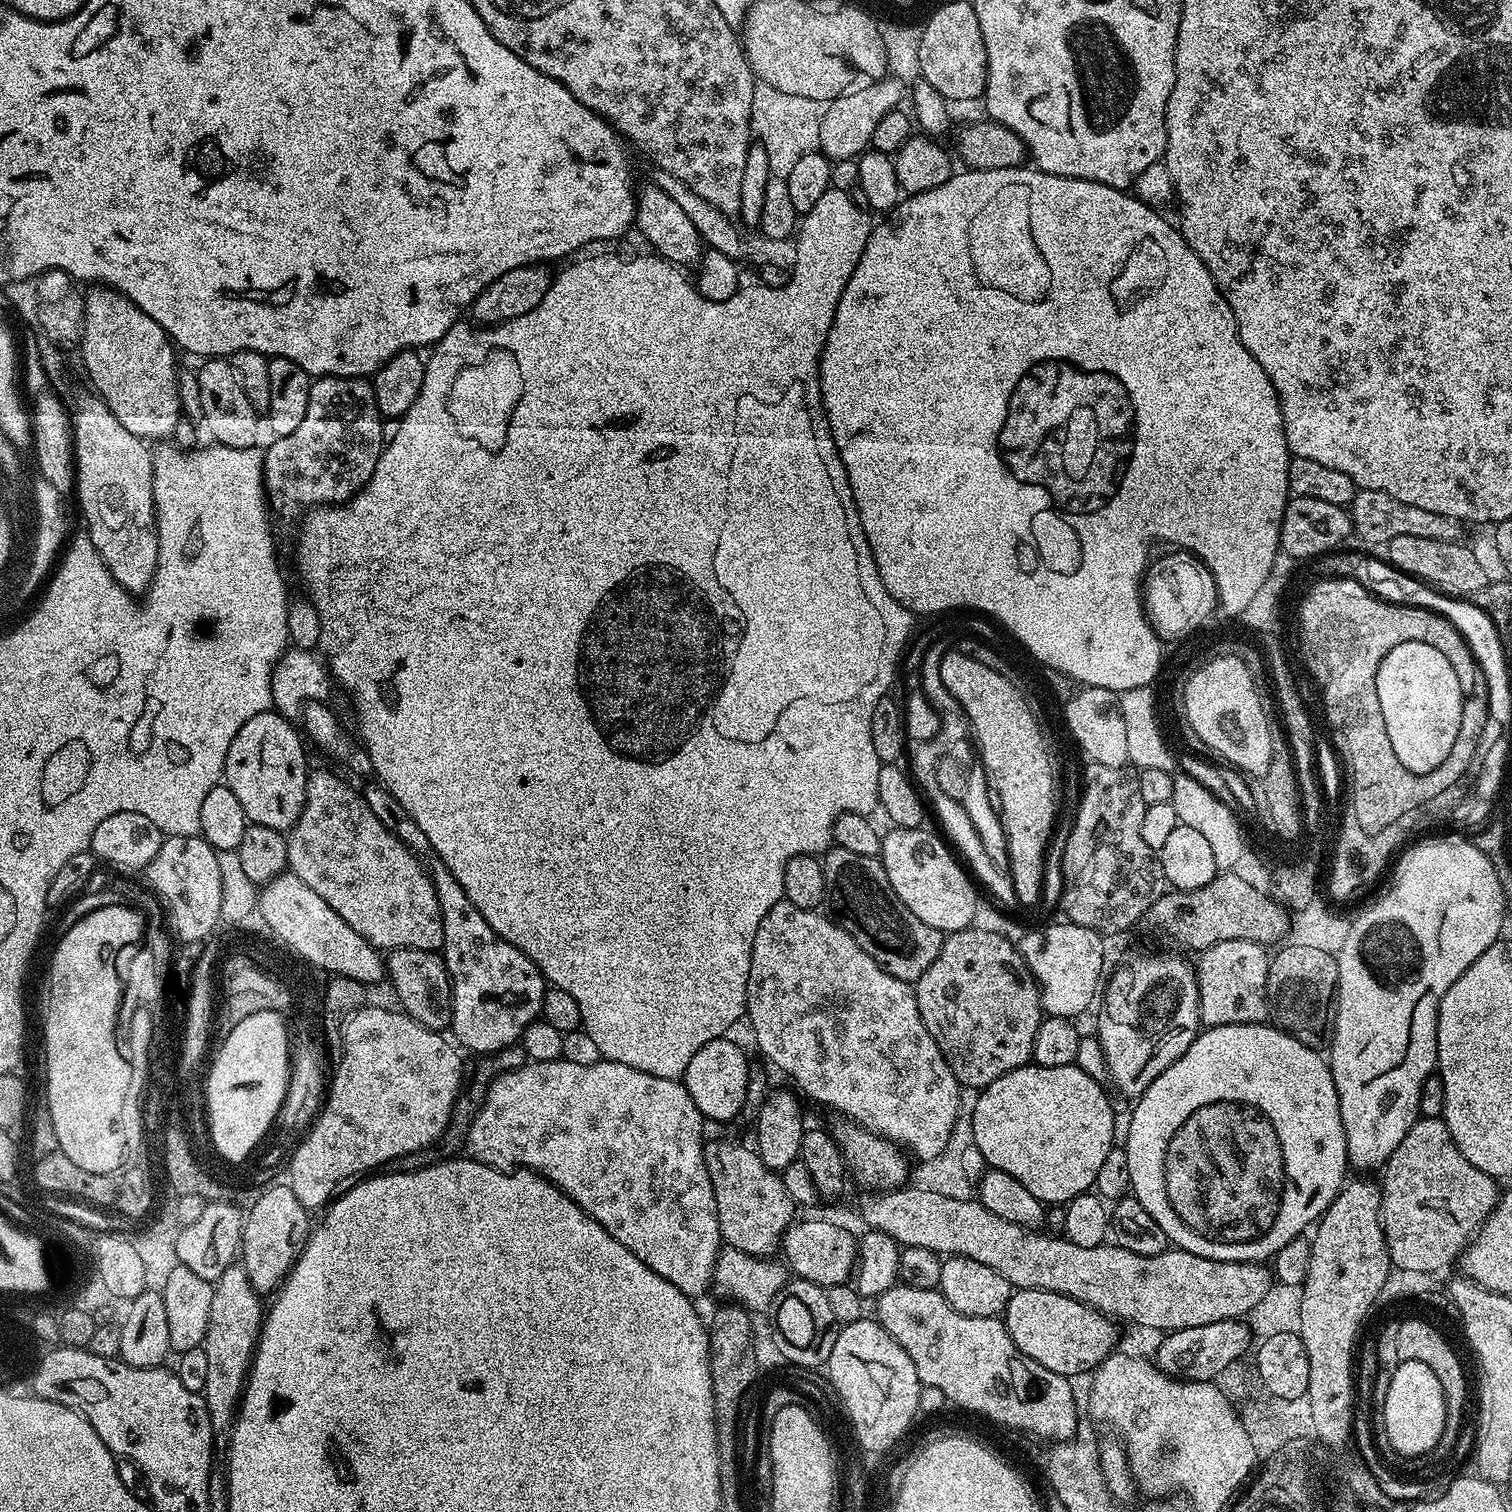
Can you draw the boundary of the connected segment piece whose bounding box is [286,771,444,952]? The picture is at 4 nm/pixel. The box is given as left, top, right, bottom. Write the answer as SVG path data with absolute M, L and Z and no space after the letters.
M332 772L311 773L300 821L287 833L286 839L291 875L302 878L302 882L306 882L322 902L330 905L350 930L358 930L358 934L362 934L362 938L377 950L417 948L434 952L443 949L442 910L438 906L432 877L421 857L394 838L394 834L374 818L363 795L357 789L355 792L342 777Z

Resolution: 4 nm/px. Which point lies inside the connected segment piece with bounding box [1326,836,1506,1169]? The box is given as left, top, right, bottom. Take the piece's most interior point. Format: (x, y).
(1446, 907)

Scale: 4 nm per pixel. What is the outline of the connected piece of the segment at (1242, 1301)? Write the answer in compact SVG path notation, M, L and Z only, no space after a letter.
M915 1186L865 1196L868 1197L861 1202L860 1212L868 1223L867 1227L890 1234L890 1238L894 1238L897 1244L905 1248L921 1247L937 1252L944 1258L969 1256L974 1258L974 1262L982 1262L982 1266L990 1266L990 1270L1002 1274L1002 1278L1006 1278L1006 1282L1010 1282L1013 1289L1050 1290L1054 1294L1062 1294L1083 1304L1089 1304L1117 1321L1129 1320L1140 1328L1157 1328L1160 1334L1186 1330L1190 1326L1210 1326L1210 1322L1247 1317L1254 1312L1255 1307L1274 1285L1273 1273L1260 1262L1243 1264L1211 1260L1175 1246L1169 1246L1162 1254L1153 1256L1134 1254L1134 1250L1121 1248L1116 1242L1105 1242L1098 1246L1074 1246L1074 1242L1070 1242L1063 1235L1043 1236L1043 1231L1006 1222L1006 1218L990 1214L990 1210L986 1210L986 1206L982 1206L976 1198L958 1201L955 1198L946 1198L945 1195L920 1190Z

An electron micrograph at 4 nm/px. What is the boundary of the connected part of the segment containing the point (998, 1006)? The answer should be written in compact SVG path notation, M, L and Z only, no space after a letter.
M973 926L947 933L938 958L930 962L930 970L914 981L914 991L922 1022L934 1042L938 1042L961 1086L983 1090L990 1082L1002 1078L1002 1074L1010 1074L1032 1060L1034 1038L1046 1013L1040 1006L1040 988L1019 947L1004 934Z

